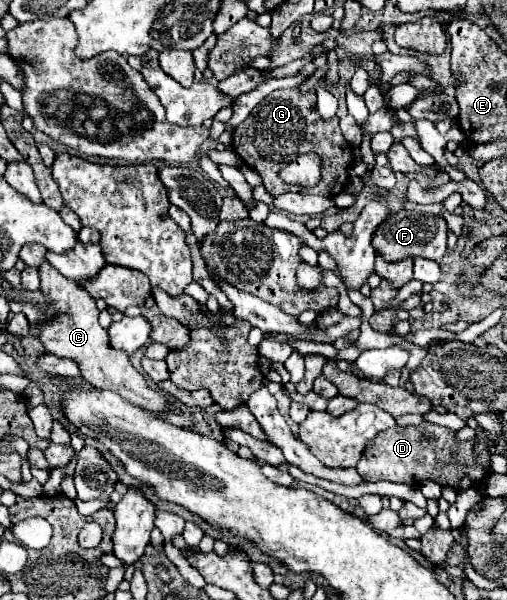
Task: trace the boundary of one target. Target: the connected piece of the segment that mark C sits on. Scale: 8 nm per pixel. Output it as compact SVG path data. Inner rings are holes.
M48 262L40 266L40 278L42 278L42 292L48 296L48 308L54 310L54 318L40 326L38 338L44 344L44 348L60 358L70 358L78 362L82 370L82 378L86 378L94 388L114 390L122 394L128 402L134 402L136 406L142 406L148 412L156 414L168 414L170 402L166 396L162 396L158 390L150 388L146 378L134 370L134 366L128 360L128 354L122 354L120 350L110 350L110 344L106 342L108 334L98 324L98 308L94 298L86 294L84 290L78 290L76 282L70 282L68 278L62 278L58 270L54 270Z

